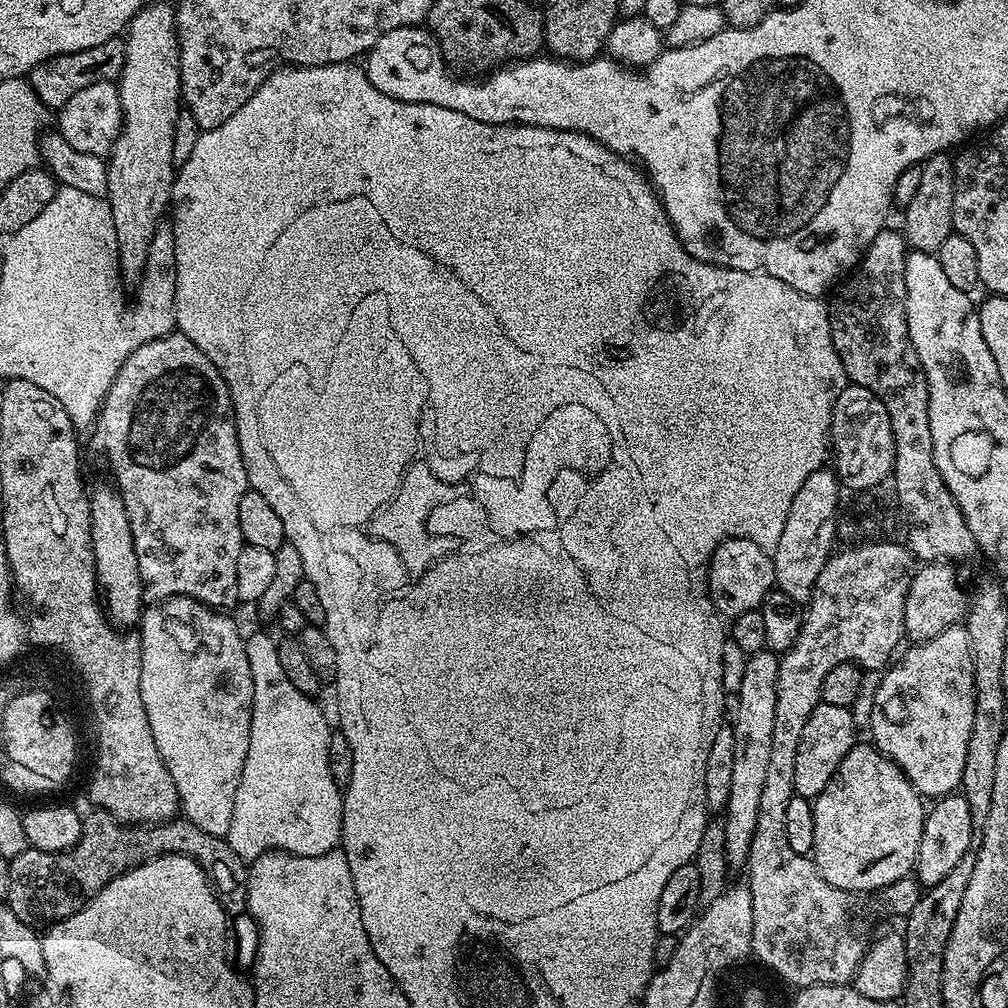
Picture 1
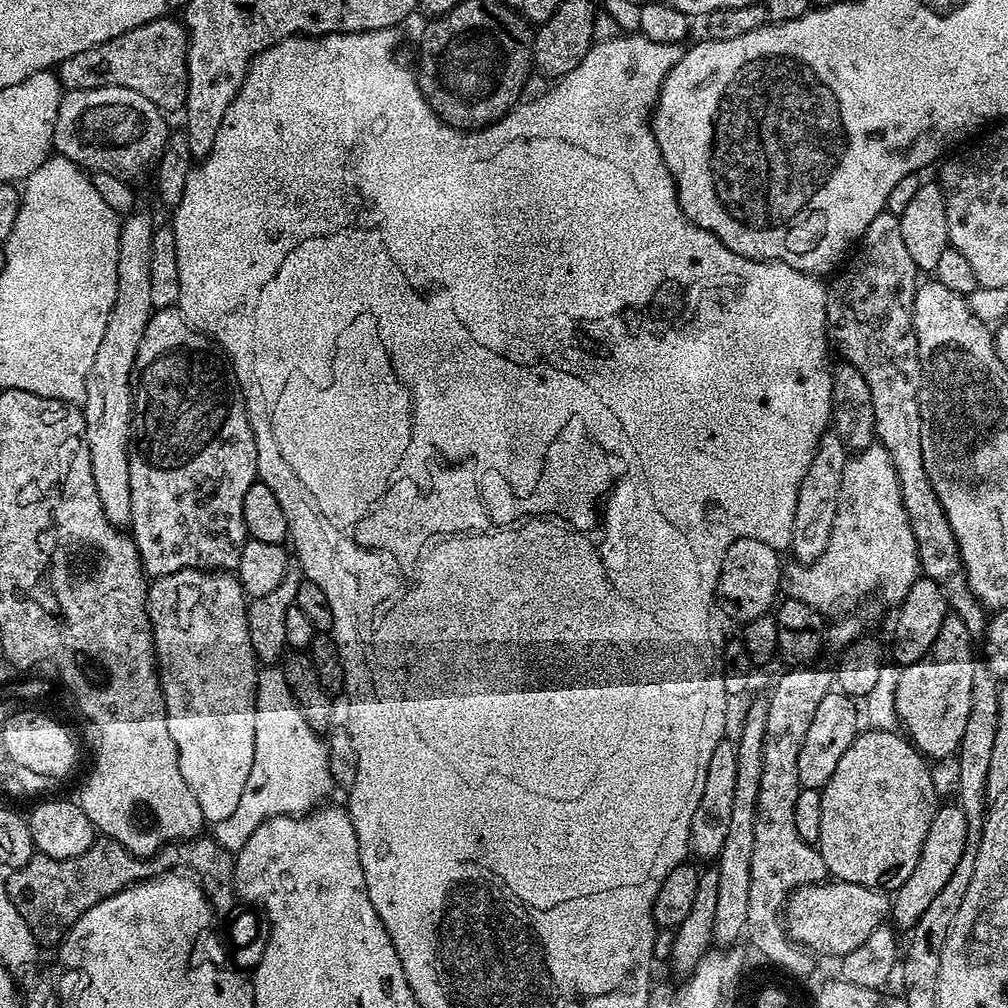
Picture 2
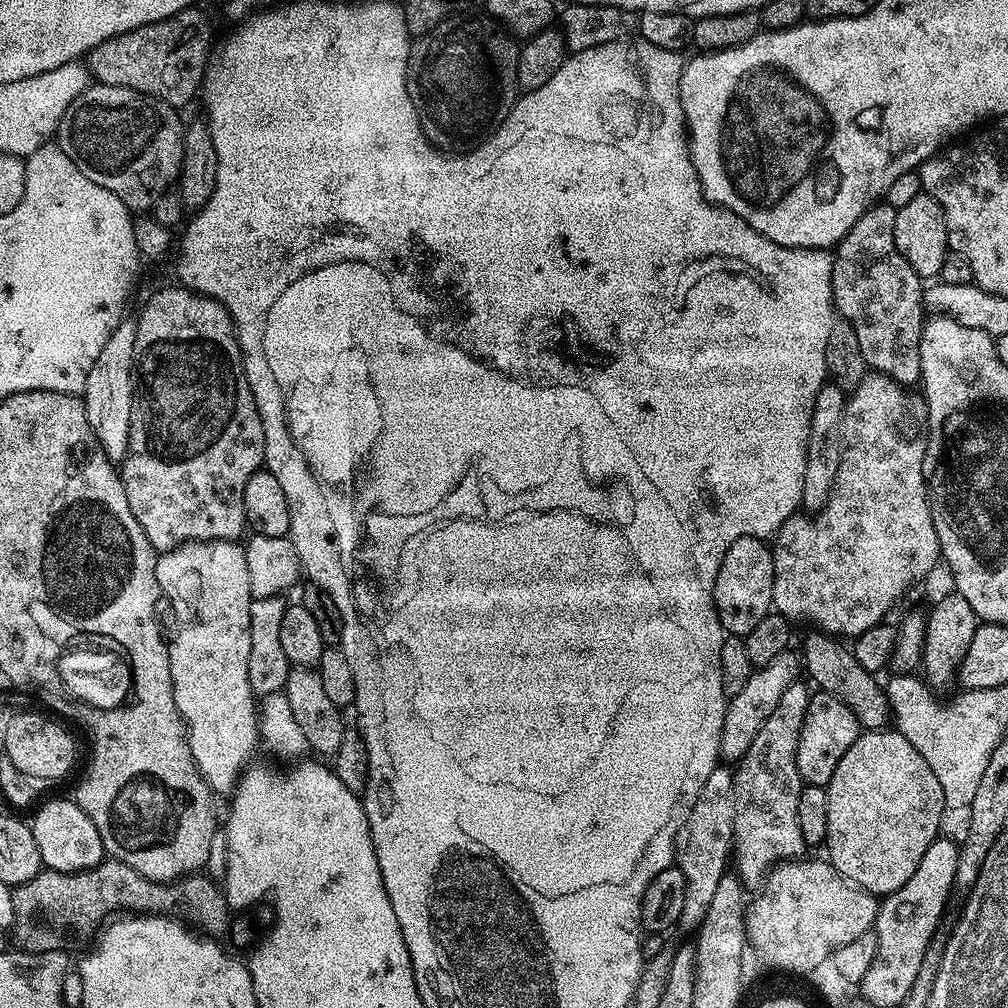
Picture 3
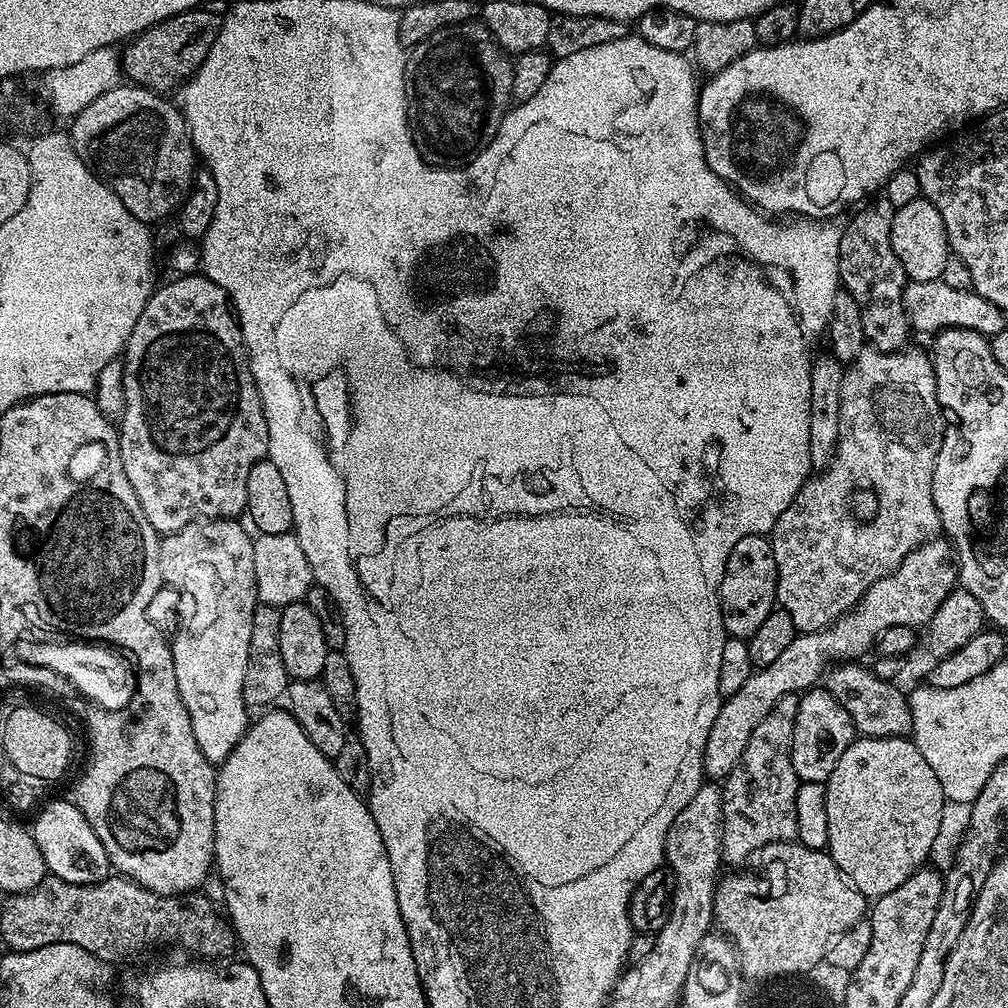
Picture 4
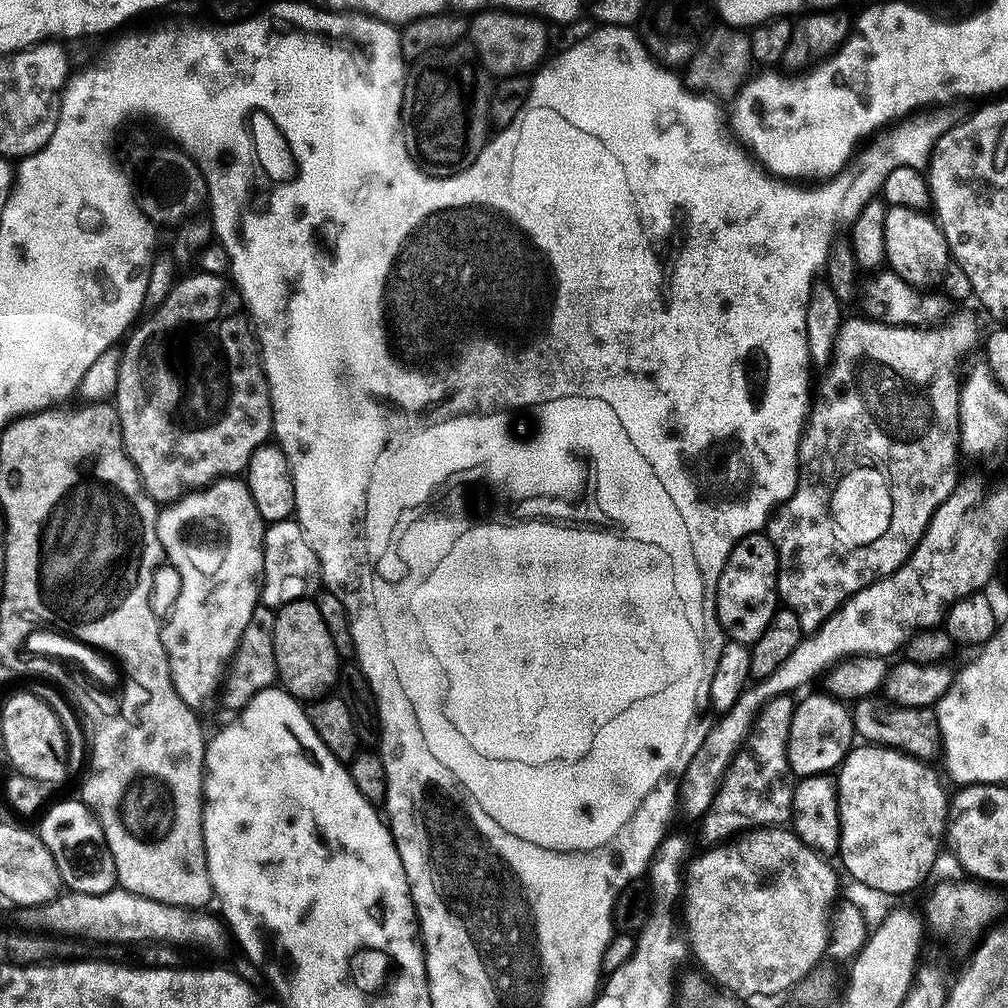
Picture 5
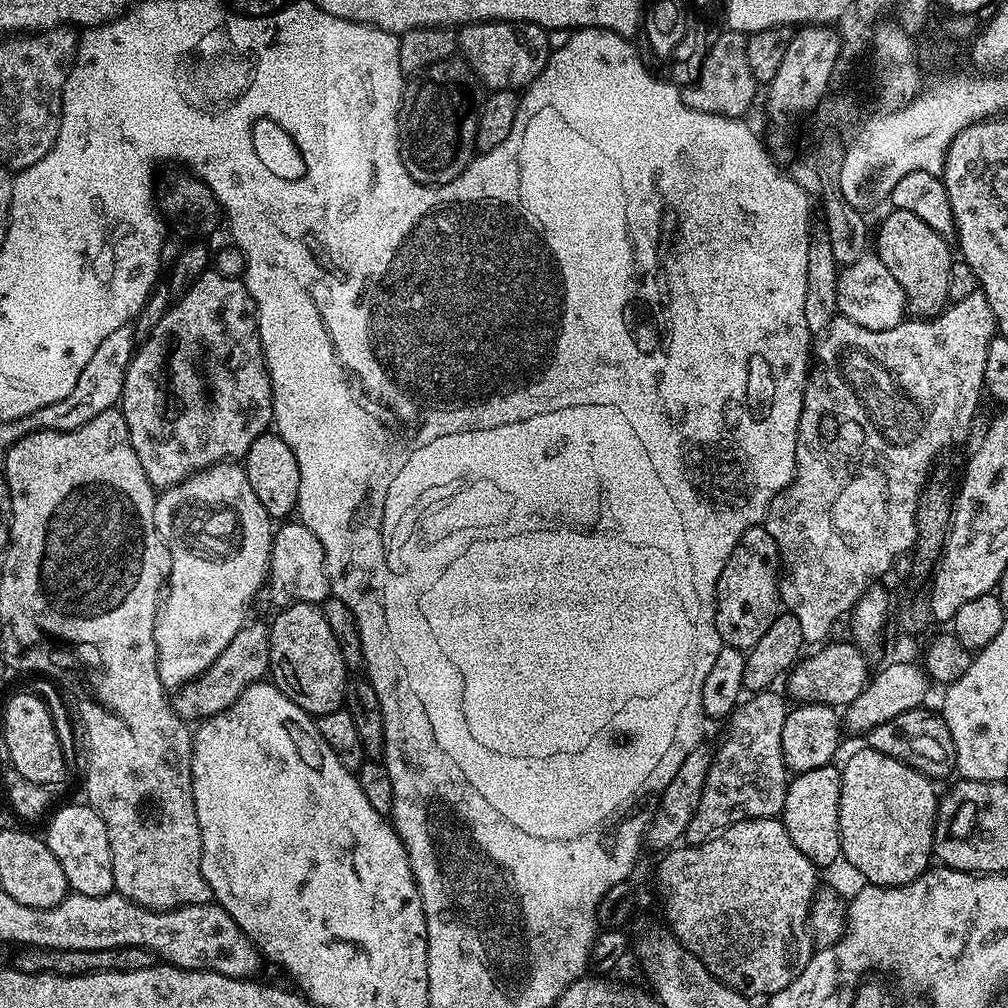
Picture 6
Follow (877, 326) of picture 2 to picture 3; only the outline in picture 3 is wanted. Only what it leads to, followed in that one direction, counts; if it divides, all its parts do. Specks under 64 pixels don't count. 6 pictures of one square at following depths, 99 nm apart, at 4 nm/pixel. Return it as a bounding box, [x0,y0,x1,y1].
[832,202,926,386]

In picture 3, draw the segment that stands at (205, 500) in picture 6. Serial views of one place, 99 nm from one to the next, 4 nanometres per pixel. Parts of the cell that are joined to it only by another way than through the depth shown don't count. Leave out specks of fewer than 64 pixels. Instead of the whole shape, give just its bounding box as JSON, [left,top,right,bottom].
[156,540,258,793]

